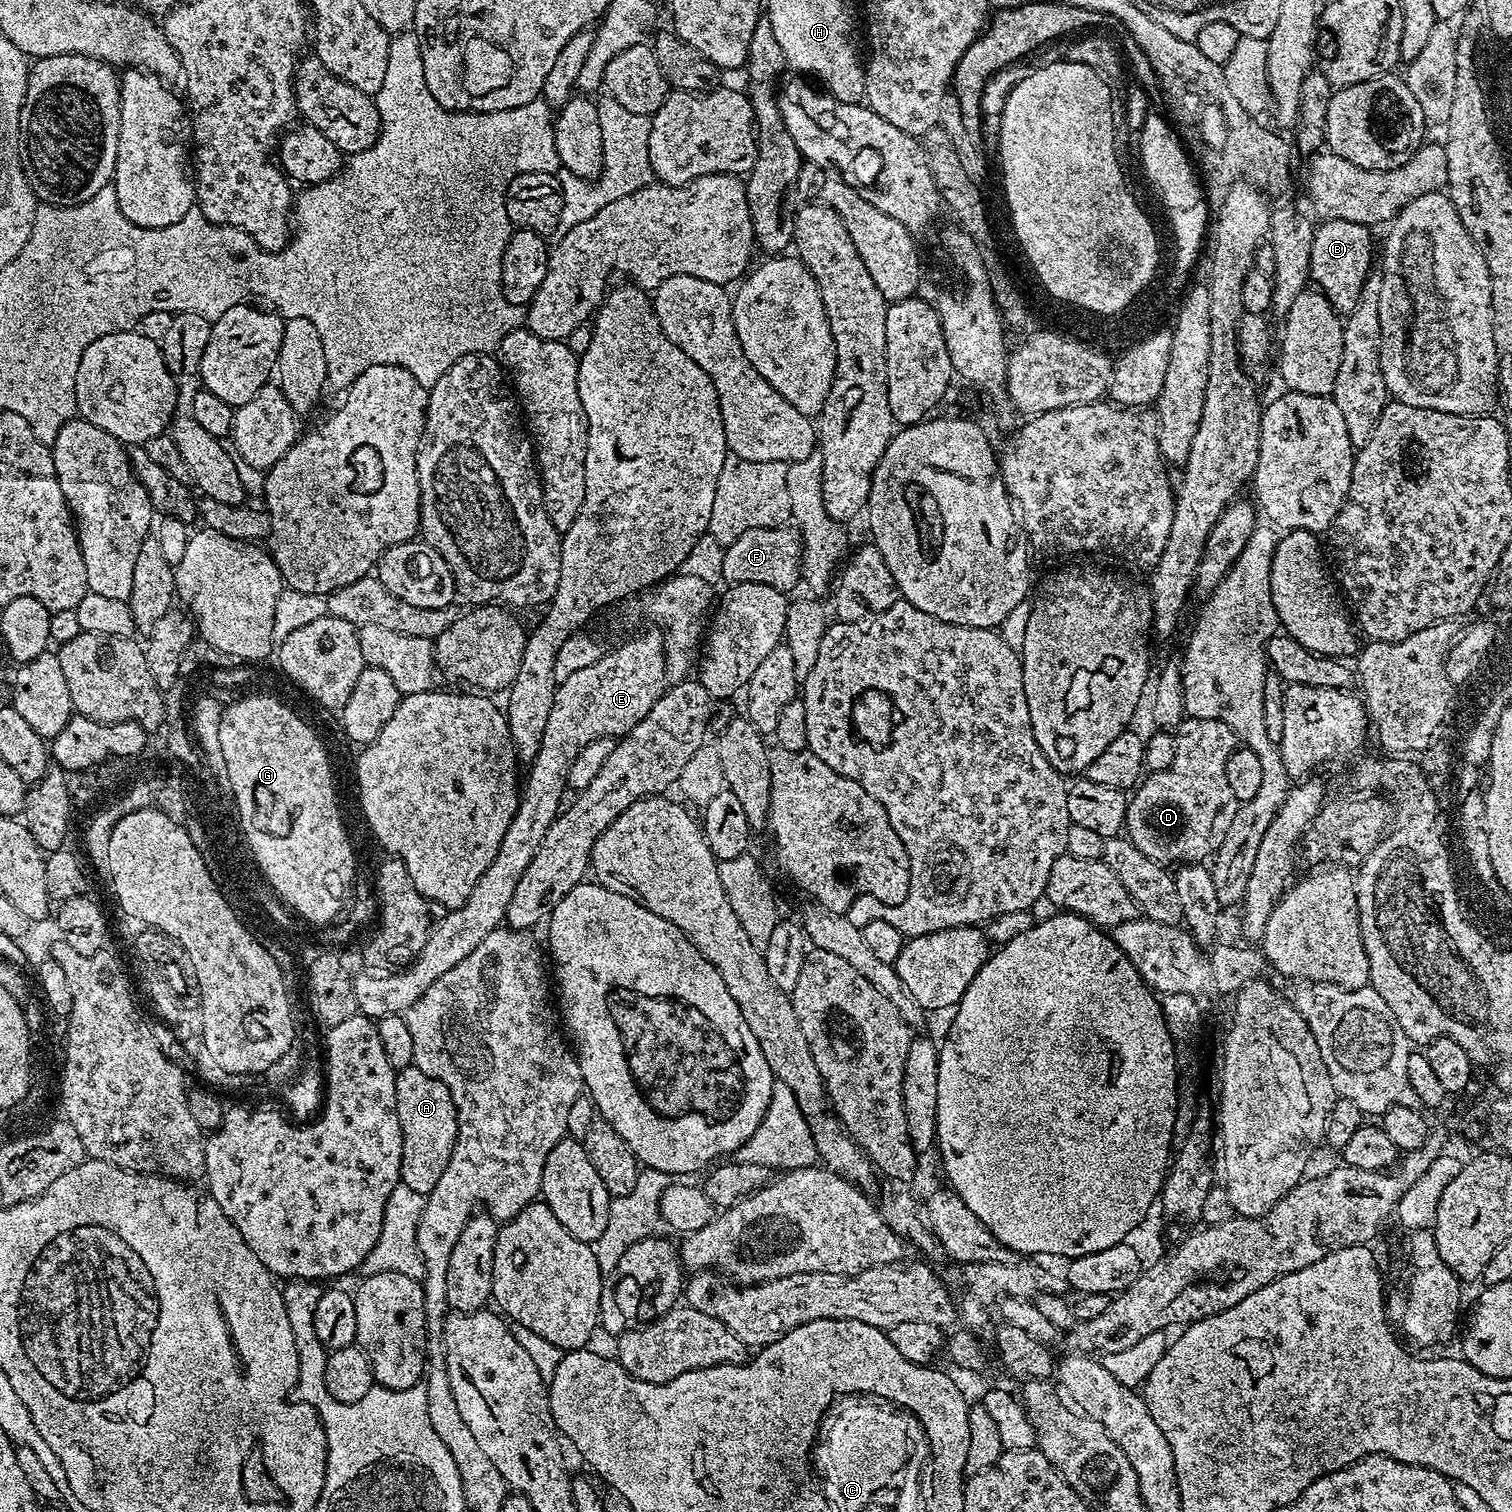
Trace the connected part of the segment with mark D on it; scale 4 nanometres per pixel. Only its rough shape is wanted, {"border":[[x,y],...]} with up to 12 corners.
{"border":[[1198,718],[1130,796],[1127,839],[1165,866],[1215,857],[1238,807],[1236,731]]}

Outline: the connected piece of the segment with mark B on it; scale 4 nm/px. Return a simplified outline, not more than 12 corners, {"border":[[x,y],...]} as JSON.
{"border":[[1325,220],[1311,283],[1341,317],[1373,271],[1369,225]]}

